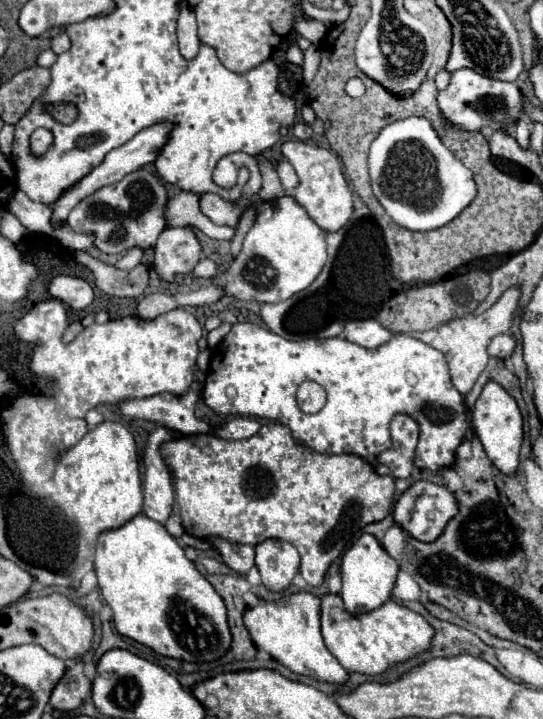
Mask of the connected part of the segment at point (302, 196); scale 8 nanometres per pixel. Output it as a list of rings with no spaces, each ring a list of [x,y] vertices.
[[[300,140],[284,142],[282,154],[294,166],[298,180],[300,180],[296,188],[288,190],[288,194],[294,196],[300,202],[300,206],[304,206],[304,210],[310,214],[310,218],[322,230],[326,230],[326,232],[340,230],[352,214],[352,192],[350,192],[350,186],[340,170],[340,162],[338,162],[336,154],[330,150],[300,142]]]

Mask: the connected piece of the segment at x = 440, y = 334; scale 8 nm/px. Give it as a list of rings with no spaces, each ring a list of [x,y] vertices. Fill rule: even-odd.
[[[510,288],[486,312],[482,312],[478,316],[470,314],[470,316],[464,316],[464,318],[456,318],[456,320],[450,320],[448,324],[442,324],[442,326],[436,328],[436,338],[430,342],[430,346],[440,350],[446,356],[452,384],[456,386],[456,390],[462,396],[466,396],[472,390],[472,384],[476,382],[476,378],[480,376],[480,372],[488,364],[488,352],[486,352],[488,342],[496,334],[502,334],[502,332],[506,332],[510,328],[512,316],[514,316],[514,312],[518,308],[518,298],[520,298],[520,290],[518,288]]]

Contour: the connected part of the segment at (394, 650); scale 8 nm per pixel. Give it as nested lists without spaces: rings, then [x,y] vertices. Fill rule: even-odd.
[[[338,594],[320,596],[322,638],[330,654],[348,670],[362,674],[382,674],[388,666],[424,652],[432,640],[432,626],[410,608],[388,600],[380,608],[364,614],[348,614]]]

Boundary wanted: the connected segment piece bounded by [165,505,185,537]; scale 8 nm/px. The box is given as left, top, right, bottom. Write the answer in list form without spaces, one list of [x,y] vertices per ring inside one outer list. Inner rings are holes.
[[[174,505],[172,514],[166,522],[165,527],[167,531],[174,537],[180,537],[185,532],[177,505]]]

